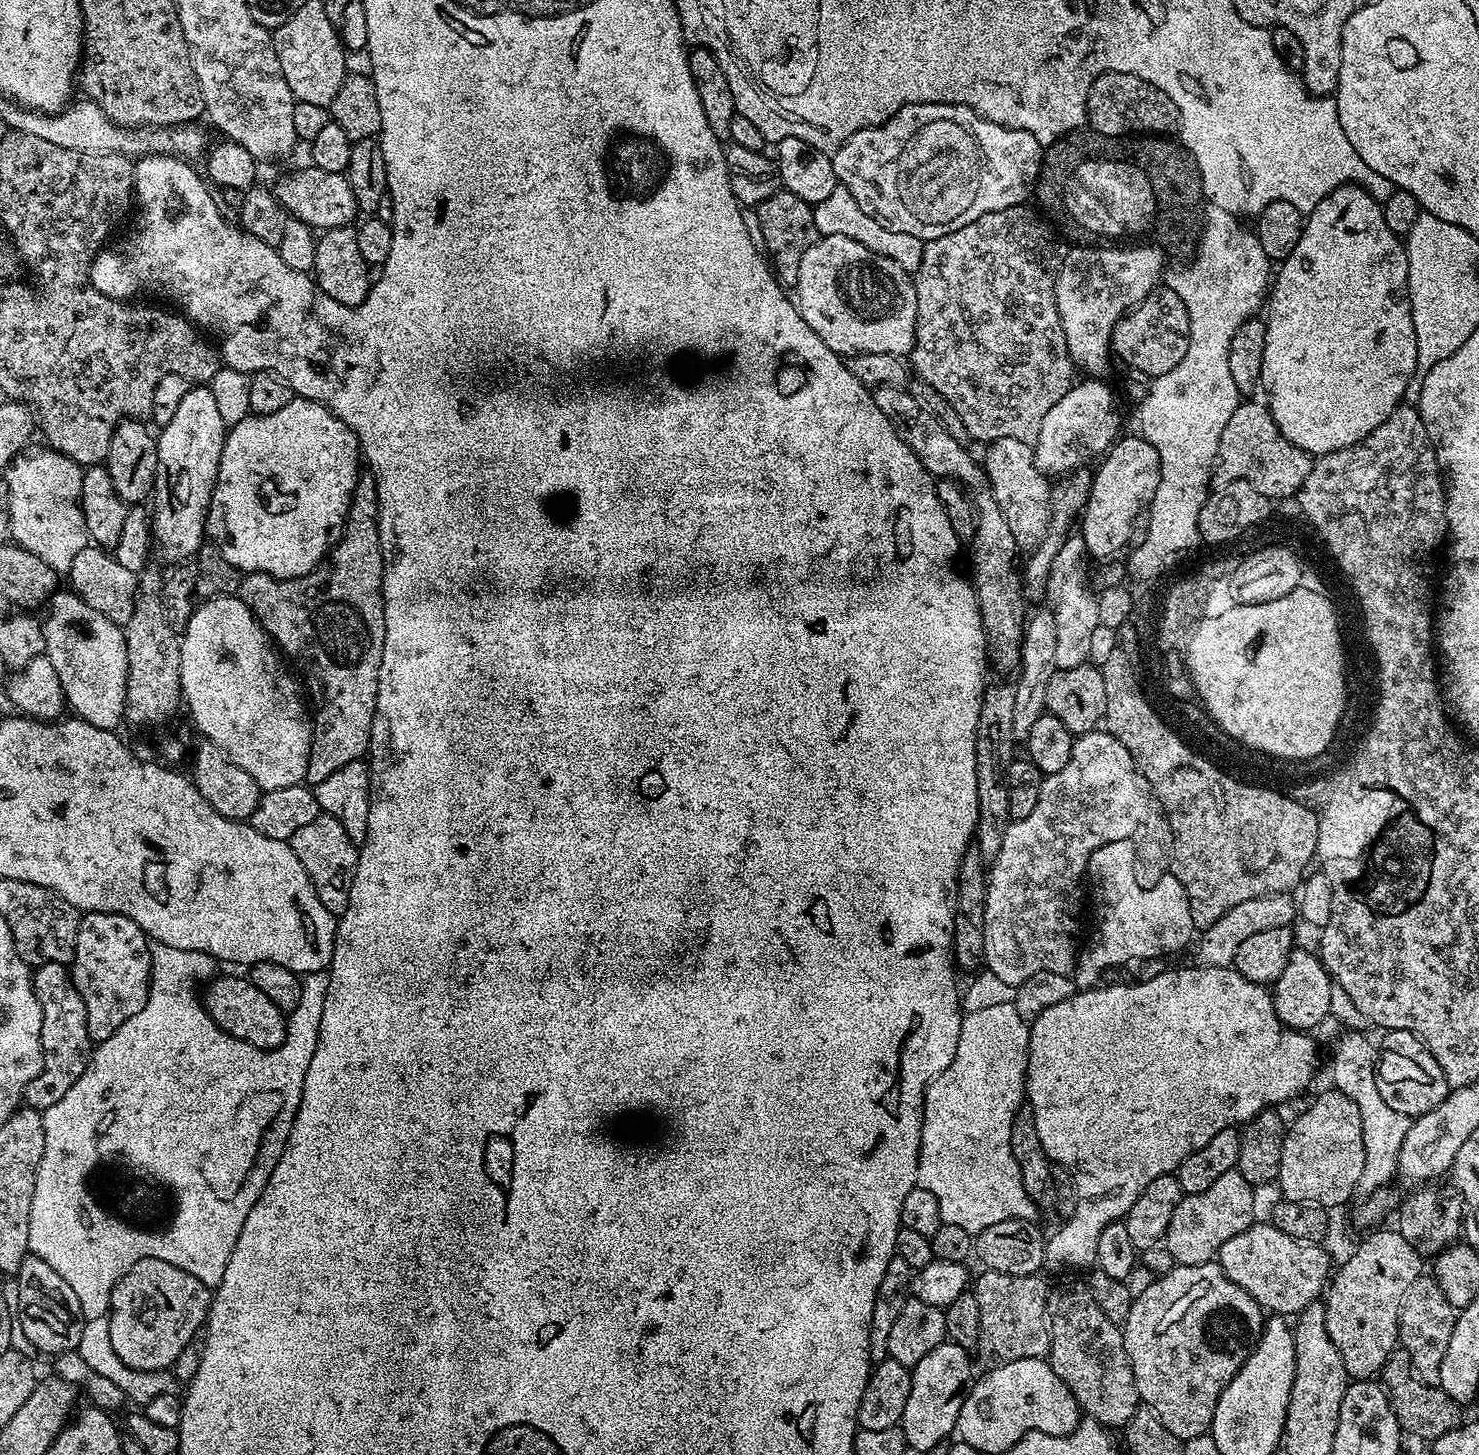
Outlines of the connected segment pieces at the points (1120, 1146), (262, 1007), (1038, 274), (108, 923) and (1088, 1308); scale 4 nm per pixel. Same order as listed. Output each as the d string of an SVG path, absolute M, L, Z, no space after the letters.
M1169 967L1158 978L1150 978L1150 982L1123 982L1118 985L1097 986L1077 990L1064 1002L1042 1010L1036 1020L1031 1021L1030 1050L1028 1051L1028 1078L1026 1081L1026 1104L1034 1114L1034 1126L1038 1126L1038 1139L1042 1142L1042 1150L1053 1162L1053 1165L1074 1170L1076 1185L1076 1209L1071 1217L1063 1221L1064 1225L1053 1236L1047 1237L1044 1245L1044 1262L1052 1268L1084 1268L1088 1270L1096 1264L1098 1254L1098 1234L1106 1230L1110 1223L1127 1216L1130 1206L1138 1202L1138 1194L1154 1182L1154 1178L1175 1173L1183 1160L1190 1154L1202 1150L1214 1134L1233 1126L1243 1126L1255 1119L1264 1109L1281 1106L1287 1100L1295 1098L1299 1092L1308 1088L1312 1075L1316 1072L1316 1044L1307 1031L1296 1031L1288 1028L1275 1013L1272 993L1263 984L1255 984L1236 971L1235 967L1210 968Z
M217 975L205 987L209 988L203 989L202 992L204 1008L210 1014L210 1018L214 1018L216 1027L226 1030L226 1034L234 1038L260 1048L263 1052L270 1052L281 1046L287 1032L286 1013L274 1006L274 1002L270 1002L270 998L266 998L266 994L262 994L262 990L258 990L258 986L254 986L251 979L219 976Z
M1024 204L1010 206L1009 209L994 210L992 213L982 214L980 218L975 218L974 222L970 222L969 225L963 226L960 230L954 231L950 234L942 234L942 238L934 238L927 241L924 245L922 254L922 266L918 266L918 270L914 273L914 279L916 282L916 293L918 294L918 322L916 323L916 341L912 347L910 353L910 368L913 373L921 380L926 382L930 386L934 386L934 390L938 390L938 394L942 394L942 398L946 398L948 405L954 410L954 414L958 414L958 418L962 418L962 426L966 426L969 437L974 441L984 440L983 442L991 442L998 438L1018 438L1018 442L1026 442L1030 445L1035 445L1038 438L1038 430L1042 430L1042 418L1046 418L1047 412L1057 404L1062 394L1066 394L1074 383L1074 365L1070 354L1068 353L1068 347L1066 346L1066 334L1062 330L1062 322L1058 318L1058 306L1056 305L1056 275L1060 272L1060 261L1062 259L1062 247L1056 241L1054 233L1048 229L1048 224L1035 212L1034 209L1028 208Z
M85 912L78 926L78 942L74 958L70 965L72 981L86 1006L86 1030L93 1042L110 1038L114 1030L120 1029L129 1018L134 1018L142 1006L146 1006L148 984L152 980L152 949L150 941L138 926L126 914L113 912Z
M1087 1283L1053 1287L1048 1293L1048 1321L1052 1323L1052 1345L1047 1359L1054 1374L1064 1382L1071 1399L1085 1408L1087 1415L1109 1430L1123 1429L1142 1401L1128 1355L1124 1352L1121 1325L1110 1322L1094 1302Z

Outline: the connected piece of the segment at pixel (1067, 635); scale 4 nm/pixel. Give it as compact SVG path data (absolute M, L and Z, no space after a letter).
M1072 534L1061 544L1058 554L1052 563L1052 569L1048 575L1047 607L1054 618L1054 658L1057 668L1073 668L1089 663L1090 641L1098 622L1097 593L1090 583L1090 557L1084 540L1078 534Z

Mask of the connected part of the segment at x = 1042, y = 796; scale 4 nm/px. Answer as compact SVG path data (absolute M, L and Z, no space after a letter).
M1097 730L1094 732L1083 732L1072 741L1072 749L1070 750L1070 762L1066 762L1066 766L1062 766L1062 770L1058 770L1058 774L1050 774L1045 776L1042 782L1042 790L1038 794L1038 803L1034 806L1031 814L1026 814L1026 818L1014 820L1008 826L1005 832L1005 838L1002 841L1002 848L998 850L998 854L990 861L990 867L986 872L986 898L984 899L984 958L983 963L986 968L998 974L1003 982L1008 982L1015 986L1019 986L1022 982L1026 982L1026 978L1034 978L1034 974L1042 974L1049 972L1050 974L1069 974L1076 967L1076 957L1078 955L1078 943L1076 944L1076 920L1072 917L1072 891L1076 888L1079 880L1085 879L1088 870L1088 859L1094 850L1098 850L1098 846L1106 846L1106 842L1118 842L1130 830L1130 826L1139 825L1142 818L1150 815L1154 808L1154 797L1152 795L1152 787L1146 782L1146 778L1140 773L1136 766L1136 760L1130 754L1130 750L1126 750L1126 746L1122 746L1122 742L1118 742L1118 738L1111 736L1107 730Z

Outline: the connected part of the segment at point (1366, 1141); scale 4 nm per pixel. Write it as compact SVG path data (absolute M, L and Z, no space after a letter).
M1350 1030L1343 1033L1339 1040L1334 1058L1332 1060L1332 1080L1335 1091L1346 1094L1356 1106L1362 1119L1363 1132L1363 1170L1357 1187L1361 1191L1372 1192L1386 1185L1392 1178L1395 1179L1399 1168L1397 1166L1398 1154L1402 1141L1412 1124L1413 1119L1404 1114L1398 1114L1391 1109L1378 1091L1376 1080L1376 1057L1378 1055L1375 1043L1372 1043L1360 1030Z

